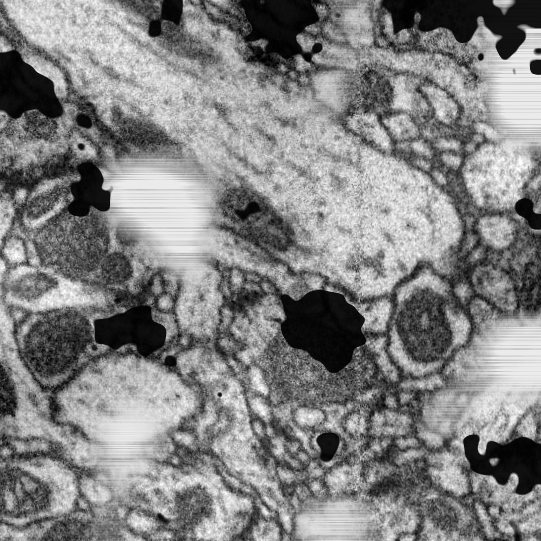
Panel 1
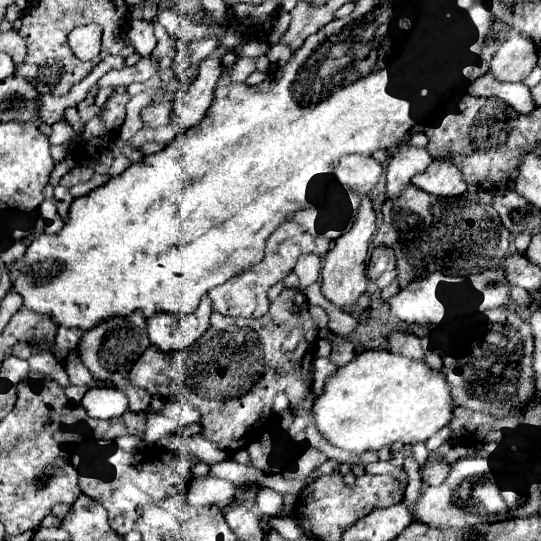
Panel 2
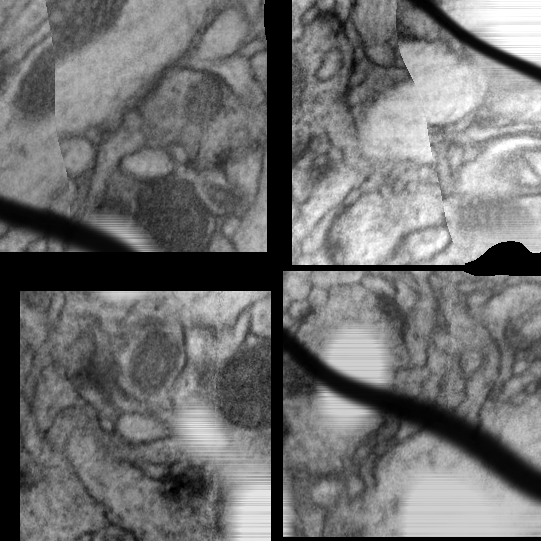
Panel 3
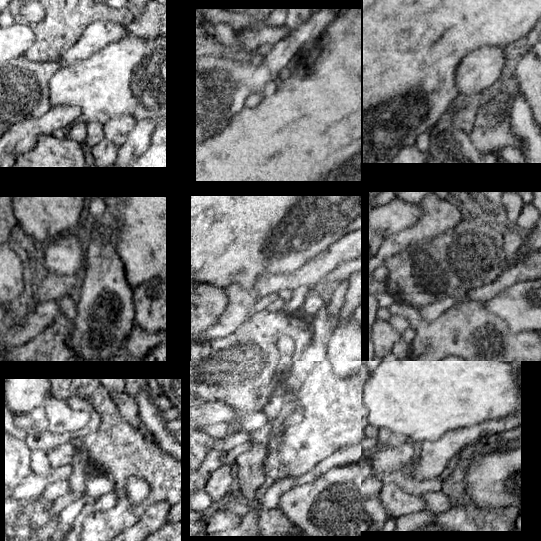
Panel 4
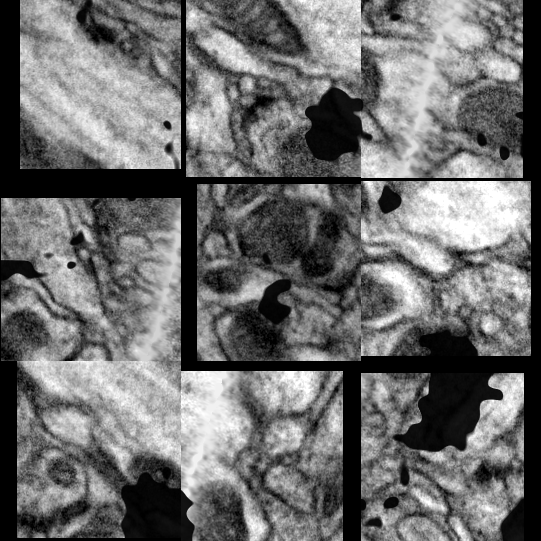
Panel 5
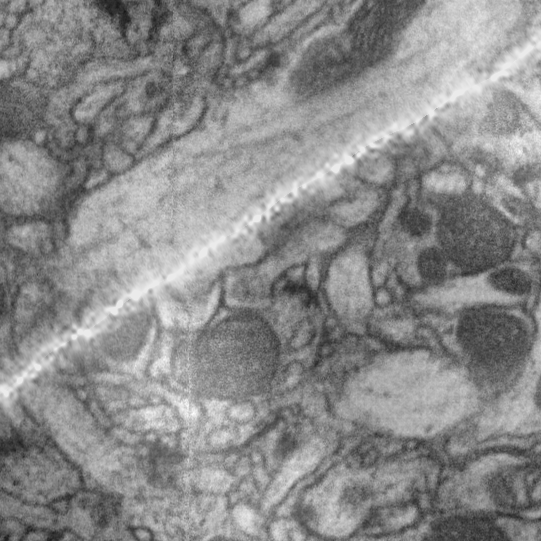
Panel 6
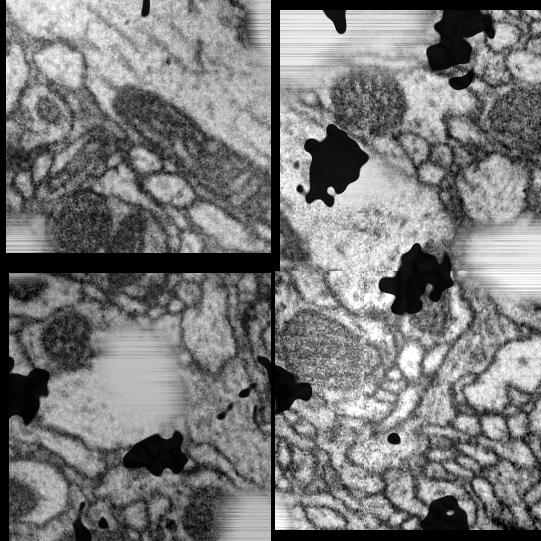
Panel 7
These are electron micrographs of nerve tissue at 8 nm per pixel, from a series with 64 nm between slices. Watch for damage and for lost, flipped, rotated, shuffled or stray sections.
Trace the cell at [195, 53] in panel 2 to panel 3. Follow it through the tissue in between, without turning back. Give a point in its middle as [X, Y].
[470, 361]

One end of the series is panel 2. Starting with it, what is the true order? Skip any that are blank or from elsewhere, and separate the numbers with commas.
2, 3, 6, 1, 5, 7, 4

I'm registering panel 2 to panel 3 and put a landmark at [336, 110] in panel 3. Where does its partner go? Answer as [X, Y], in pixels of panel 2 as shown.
[299, 386]

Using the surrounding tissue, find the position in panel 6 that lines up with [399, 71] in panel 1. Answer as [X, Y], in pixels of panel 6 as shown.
[133, 76]

